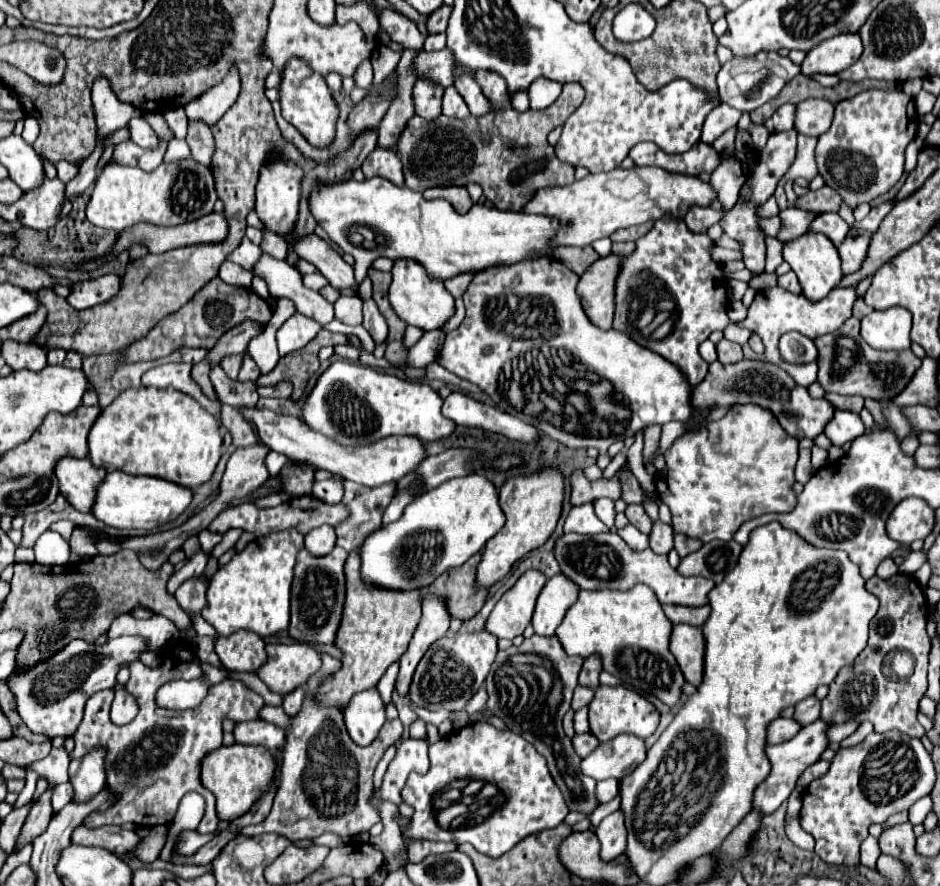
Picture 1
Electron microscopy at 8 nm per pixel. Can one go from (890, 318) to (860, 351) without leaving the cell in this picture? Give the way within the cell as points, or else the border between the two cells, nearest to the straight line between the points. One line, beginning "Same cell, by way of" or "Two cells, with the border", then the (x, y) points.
Two cells, with the border (860, 320), (861, 337), (863, 337), (863, 339), (873, 349), (902, 351), (903, 349), (910, 348)

